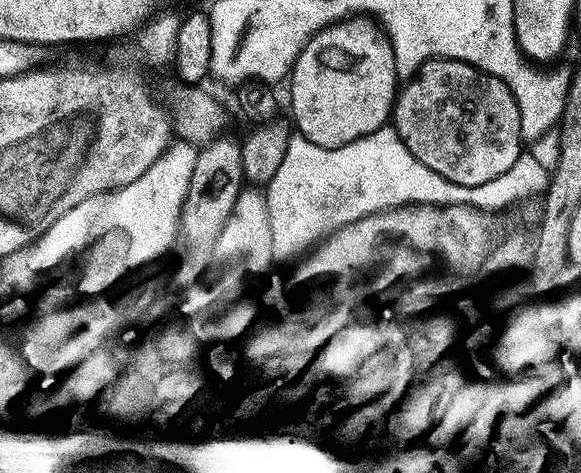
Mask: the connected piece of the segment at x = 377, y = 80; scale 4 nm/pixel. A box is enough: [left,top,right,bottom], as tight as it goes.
[291,16,398,148]

